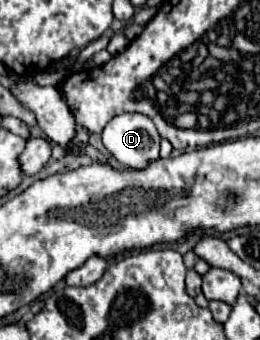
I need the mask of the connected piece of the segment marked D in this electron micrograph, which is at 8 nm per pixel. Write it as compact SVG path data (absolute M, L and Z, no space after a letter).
M124 113L114 117L106 129L102 131L102 143L108 149L108 153L124 167L124 169L146 169L152 161L160 159L160 135L146 115L140 113Z

